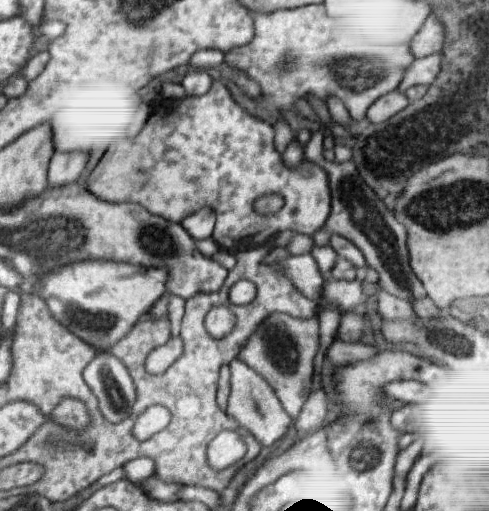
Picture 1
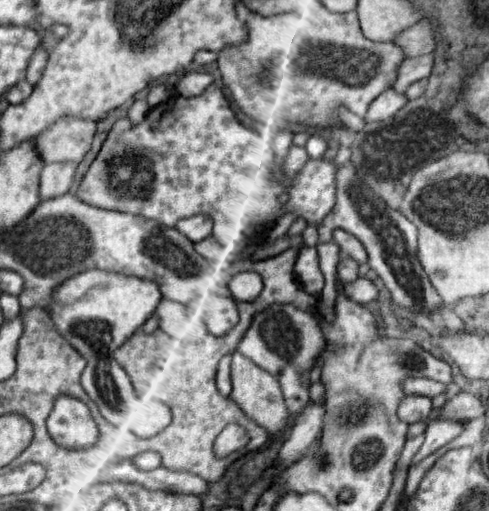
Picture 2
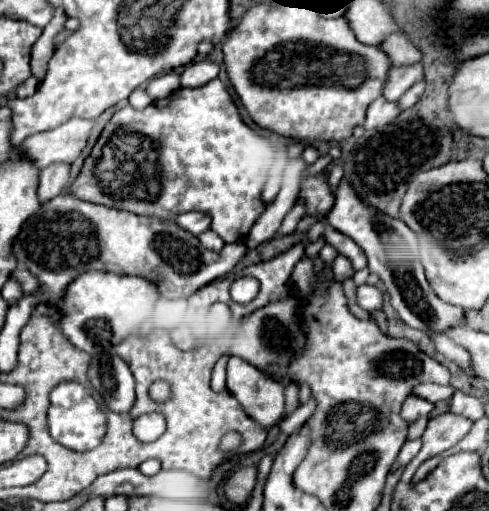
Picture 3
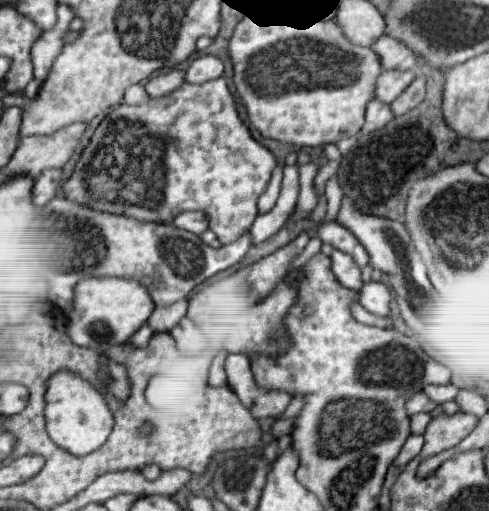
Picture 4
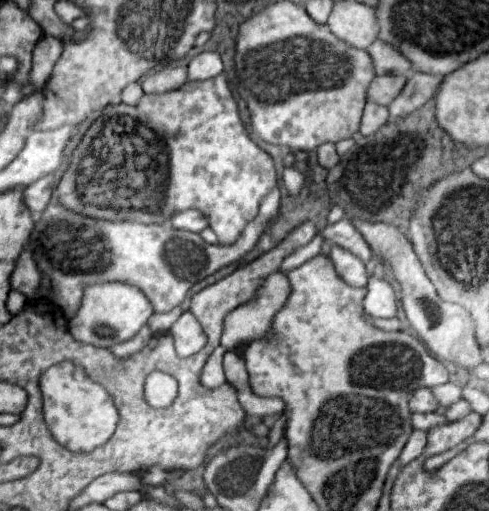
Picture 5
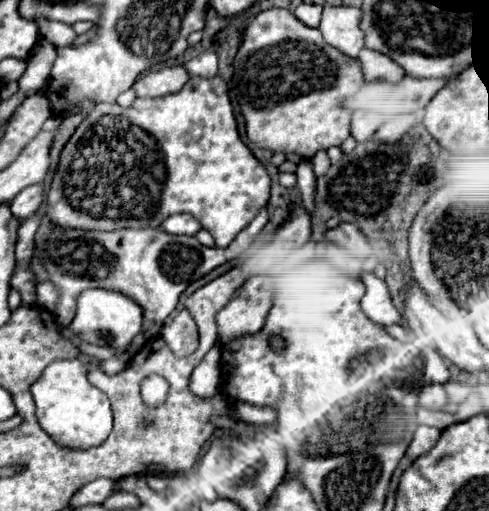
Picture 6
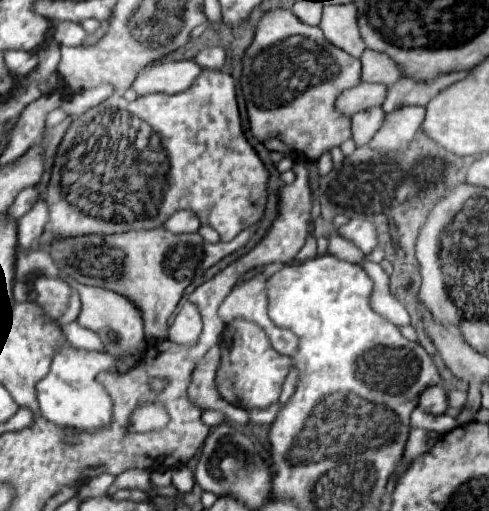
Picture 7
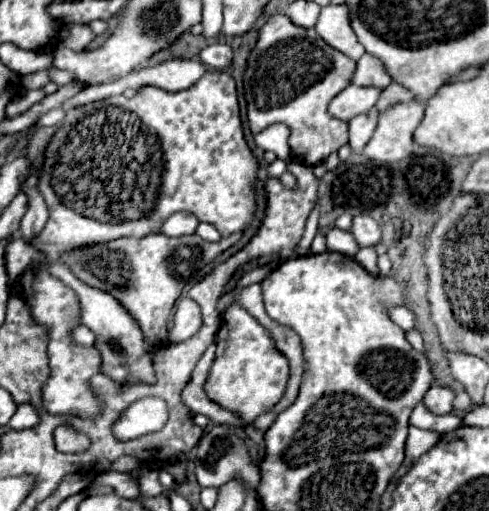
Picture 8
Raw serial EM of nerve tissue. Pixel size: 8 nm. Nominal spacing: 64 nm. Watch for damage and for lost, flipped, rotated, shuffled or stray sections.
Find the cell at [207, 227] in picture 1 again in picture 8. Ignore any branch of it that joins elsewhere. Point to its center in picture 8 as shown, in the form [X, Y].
[181, 224]

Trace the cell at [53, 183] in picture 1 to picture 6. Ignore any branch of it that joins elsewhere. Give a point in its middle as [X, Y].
[23, 206]

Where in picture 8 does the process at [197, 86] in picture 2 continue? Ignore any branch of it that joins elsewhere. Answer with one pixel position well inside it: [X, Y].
[217, 57]

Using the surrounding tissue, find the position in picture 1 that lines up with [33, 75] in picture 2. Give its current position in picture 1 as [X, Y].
[36, 70]

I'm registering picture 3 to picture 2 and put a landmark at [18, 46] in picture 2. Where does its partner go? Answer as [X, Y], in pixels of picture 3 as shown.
[21, 41]

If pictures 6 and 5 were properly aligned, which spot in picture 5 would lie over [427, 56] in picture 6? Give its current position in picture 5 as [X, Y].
[432, 53]

